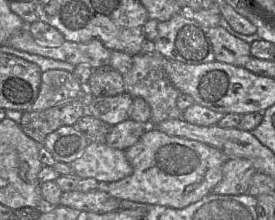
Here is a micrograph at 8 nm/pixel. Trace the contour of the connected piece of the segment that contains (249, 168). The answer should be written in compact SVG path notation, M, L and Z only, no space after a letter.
M227 158L222 168L222 178L211 193L241 195L248 193L251 180L257 172L251 161L244 158Z

